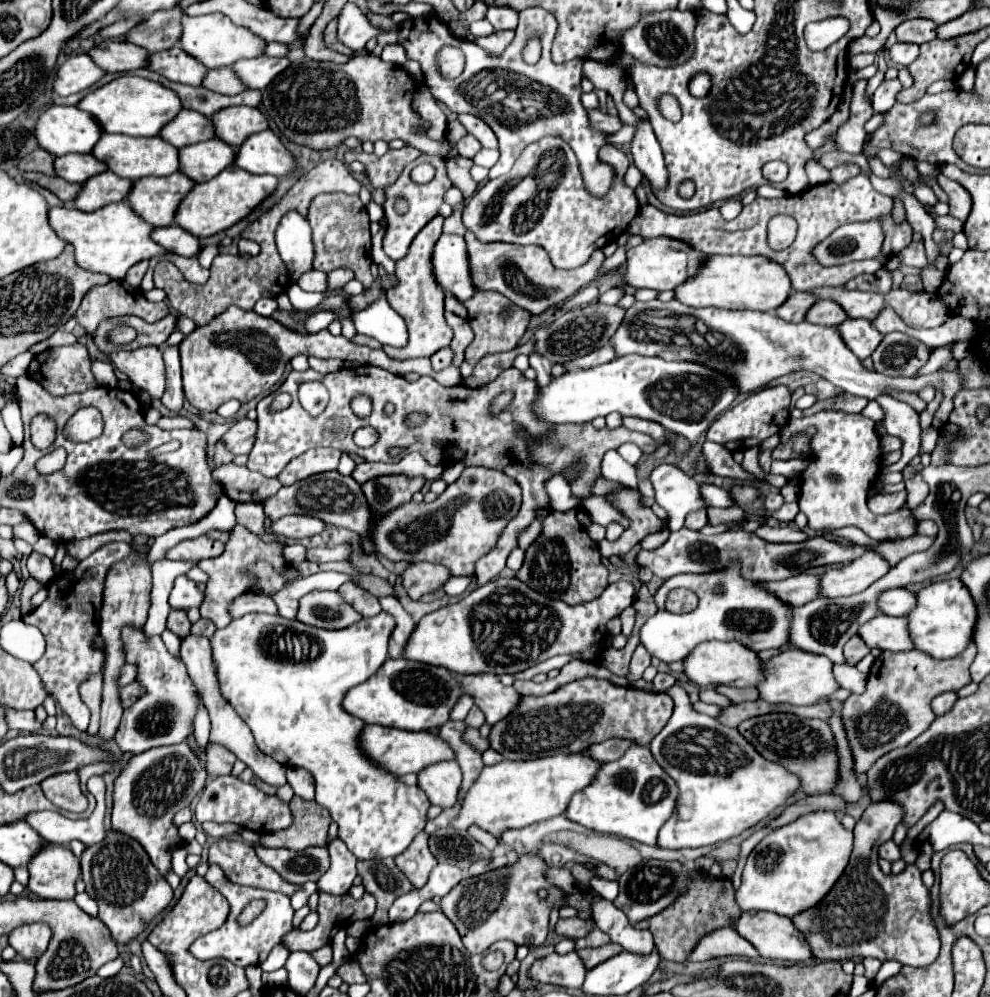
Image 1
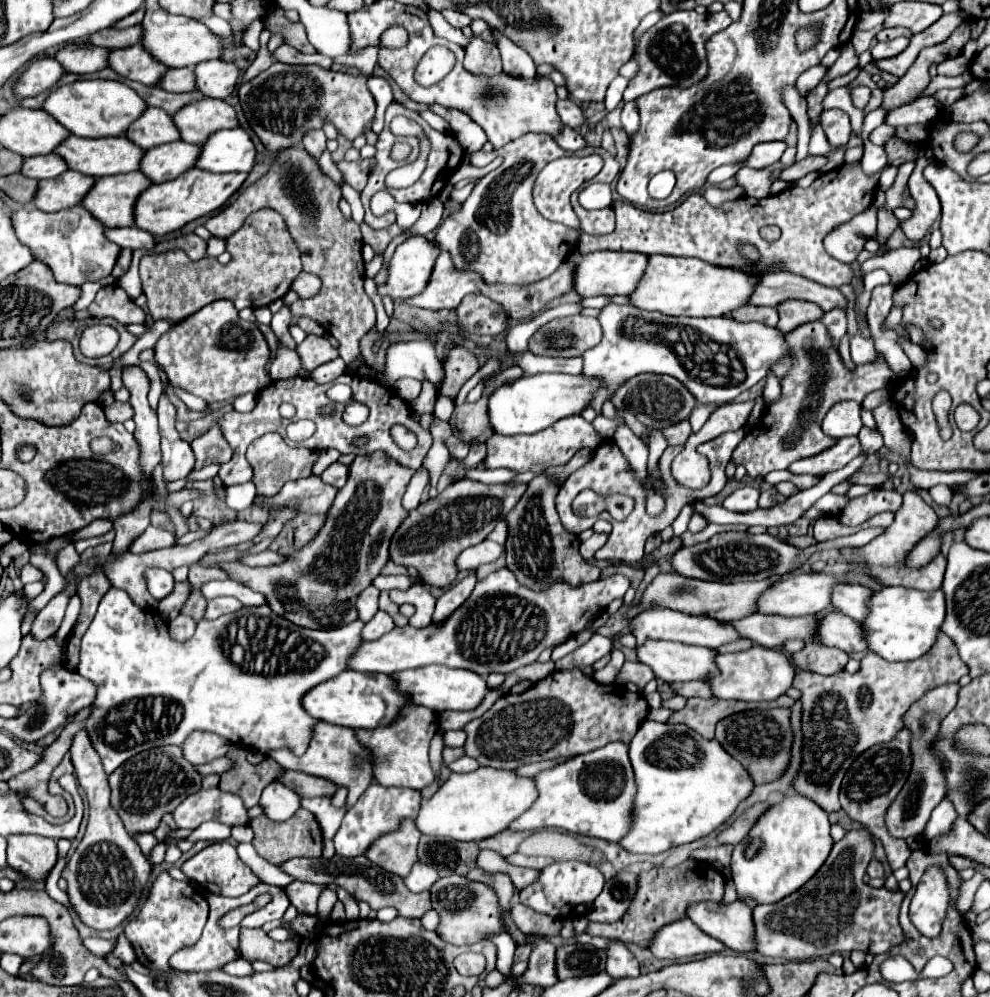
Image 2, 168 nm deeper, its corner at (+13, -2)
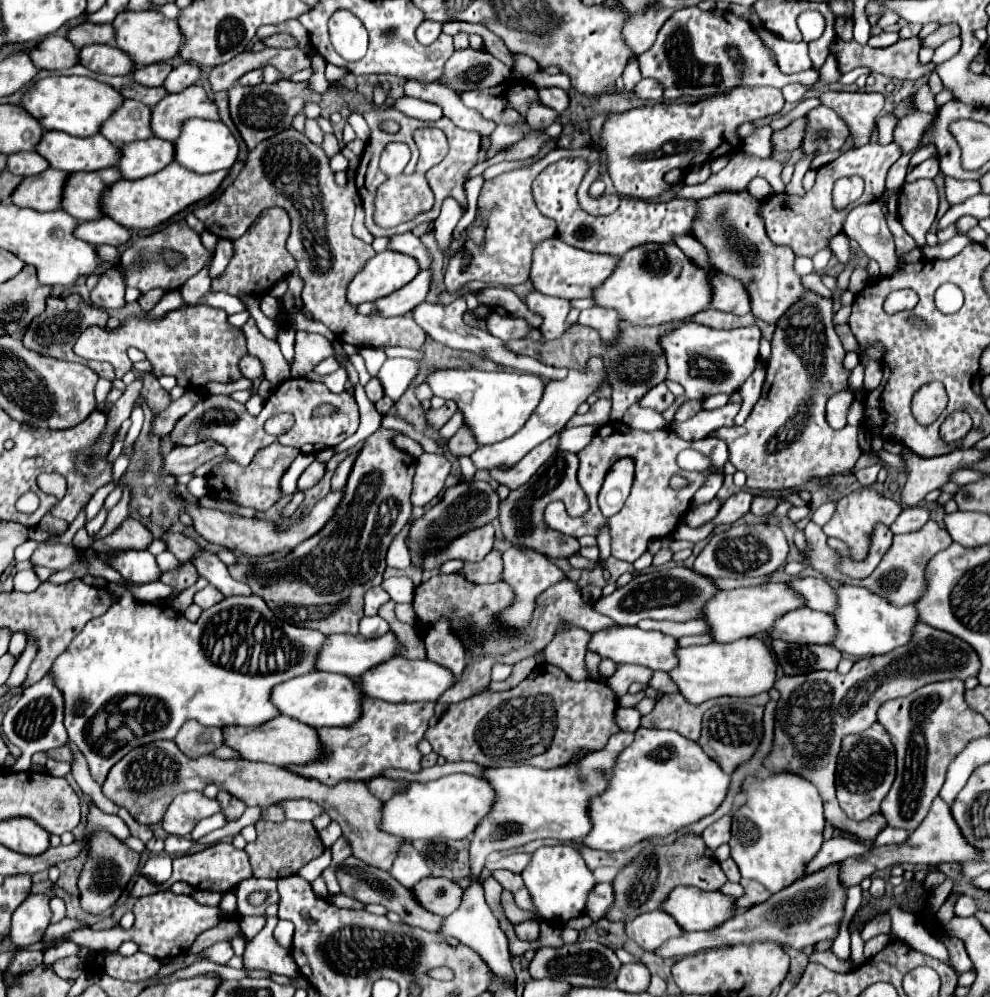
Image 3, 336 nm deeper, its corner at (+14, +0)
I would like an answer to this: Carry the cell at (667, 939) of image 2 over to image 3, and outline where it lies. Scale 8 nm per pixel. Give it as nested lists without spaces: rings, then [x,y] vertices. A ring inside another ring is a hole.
[[[652,911],[652,913],[638,915],[636,919],[624,923],[624,929],[626,929],[626,935],[646,951],[654,951],[666,939],[680,937],[684,933],[680,925],[664,911]]]

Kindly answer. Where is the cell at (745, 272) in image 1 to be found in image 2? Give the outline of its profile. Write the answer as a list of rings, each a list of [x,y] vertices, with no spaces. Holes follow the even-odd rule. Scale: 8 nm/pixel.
[[[653,255],[645,277],[631,295],[635,307],[645,311],[661,311],[663,315],[687,315],[687,317],[717,317],[727,315],[749,303],[753,289],[757,289],[759,275],[737,271],[731,267],[711,265],[701,259]]]

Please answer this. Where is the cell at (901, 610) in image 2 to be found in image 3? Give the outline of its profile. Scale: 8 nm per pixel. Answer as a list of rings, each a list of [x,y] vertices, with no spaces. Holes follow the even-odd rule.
[[[838,585],[838,607],[836,613],[832,613],[838,635],[834,639],[834,647],[838,651],[844,651],[848,655],[864,657],[864,655],[882,655],[888,653],[904,643],[910,641],[912,627],[916,625],[916,609],[914,605],[906,607],[894,607],[886,599],[872,595],[864,587],[852,587],[852,585]]]

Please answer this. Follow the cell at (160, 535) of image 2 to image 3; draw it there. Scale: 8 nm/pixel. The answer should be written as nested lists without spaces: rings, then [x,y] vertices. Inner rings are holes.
[[[128,517],[120,527],[104,539],[94,539],[90,549],[94,553],[112,553],[116,549],[146,549],[152,543],[152,533],[134,517]]]

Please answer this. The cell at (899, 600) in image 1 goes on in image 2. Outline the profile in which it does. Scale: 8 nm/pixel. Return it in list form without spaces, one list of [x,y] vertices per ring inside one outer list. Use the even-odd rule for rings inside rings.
[[[837,585],[833,591],[833,607],[839,609],[841,613],[853,617],[855,621],[863,621],[865,619],[865,601],[869,601],[869,597],[875,591],[871,591],[865,585]]]

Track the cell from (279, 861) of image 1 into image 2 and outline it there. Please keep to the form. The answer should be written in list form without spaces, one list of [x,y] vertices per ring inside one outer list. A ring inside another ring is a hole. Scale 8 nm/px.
[[[335,855],[331,859],[325,859],[325,857],[289,859],[289,861],[285,861],[285,865],[279,865],[279,869],[297,881],[309,881],[309,883],[321,883],[321,885],[337,883],[339,887],[349,891],[355,899],[369,903],[371,909],[375,909],[375,911],[379,911],[381,907],[395,907],[399,911],[399,915],[403,915],[403,917],[421,917],[427,909],[431,909],[431,899],[429,899],[427,891],[423,891],[423,893],[409,891],[401,877],[387,873],[379,865],[373,865],[363,855],[353,857],[353,859],[345,859],[339,855]]]

